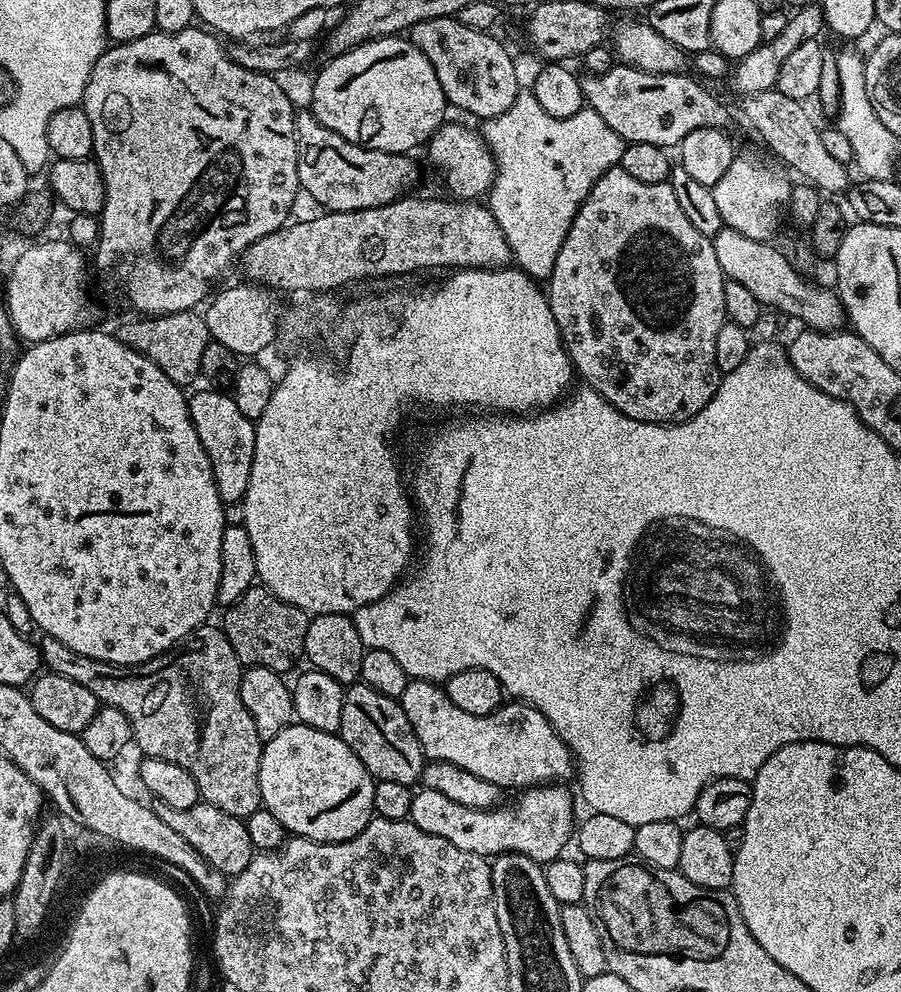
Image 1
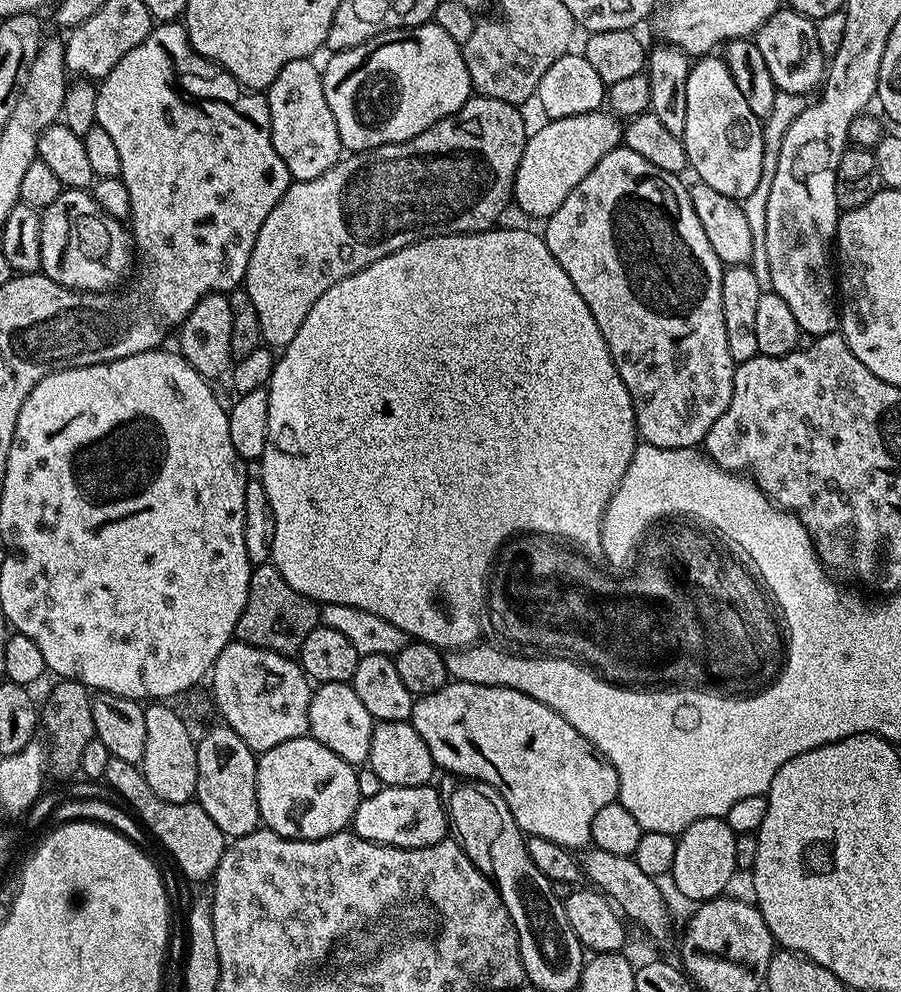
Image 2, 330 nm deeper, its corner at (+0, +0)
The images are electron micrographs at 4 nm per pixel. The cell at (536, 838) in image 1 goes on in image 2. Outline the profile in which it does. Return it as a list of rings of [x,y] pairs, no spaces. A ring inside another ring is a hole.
[[[384,787],[374,798],[361,800],[350,825],[356,835],[376,844],[393,844],[395,848],[425,848],[445,839],[450,832],[450,821],[445,801],[435,787]]]

